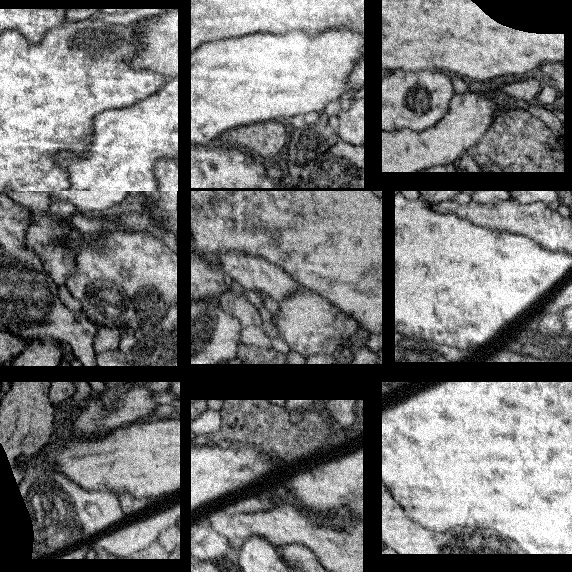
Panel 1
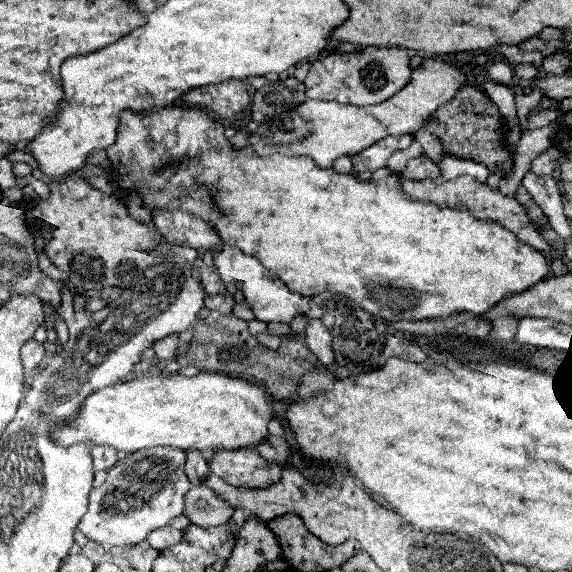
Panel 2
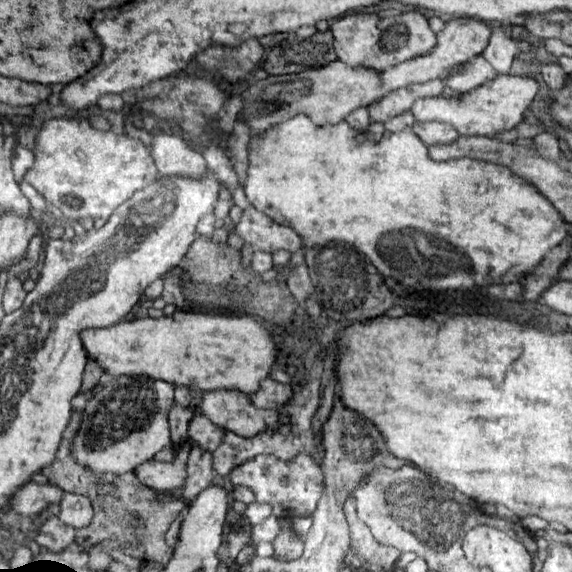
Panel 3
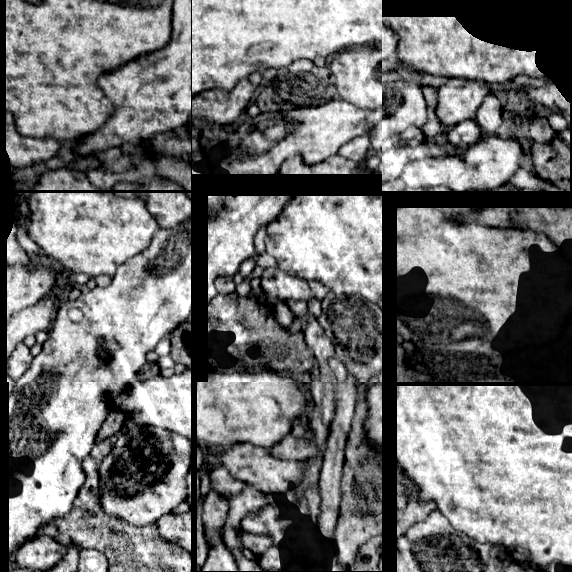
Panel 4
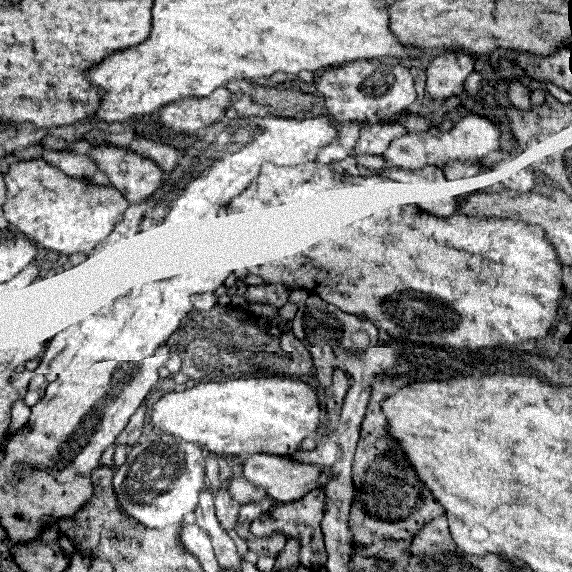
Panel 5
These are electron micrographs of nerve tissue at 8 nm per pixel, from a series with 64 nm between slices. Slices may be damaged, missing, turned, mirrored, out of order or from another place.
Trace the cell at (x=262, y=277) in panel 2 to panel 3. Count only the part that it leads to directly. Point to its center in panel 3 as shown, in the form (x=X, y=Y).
(x=264, y=235)

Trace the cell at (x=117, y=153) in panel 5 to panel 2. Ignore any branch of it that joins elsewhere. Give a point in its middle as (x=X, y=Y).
(x=182, y=230)

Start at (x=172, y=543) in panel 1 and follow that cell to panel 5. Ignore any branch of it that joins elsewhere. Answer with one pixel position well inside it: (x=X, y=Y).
(x=195, y=541)

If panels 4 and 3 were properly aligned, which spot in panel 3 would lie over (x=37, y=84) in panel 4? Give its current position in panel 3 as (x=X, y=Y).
(x=38, y=25)

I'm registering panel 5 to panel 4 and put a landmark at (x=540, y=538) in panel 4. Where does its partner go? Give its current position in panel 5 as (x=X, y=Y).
(x=546, y=557)

